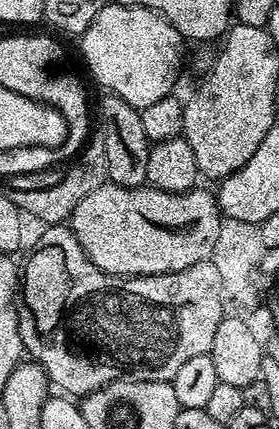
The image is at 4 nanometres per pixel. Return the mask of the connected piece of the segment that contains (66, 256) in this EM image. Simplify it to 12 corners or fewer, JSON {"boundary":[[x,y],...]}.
{"boundary":[[71,227],[18,276],[24,351],[61,393],[171,381],[226,315],[211,259],[111,276]]}

